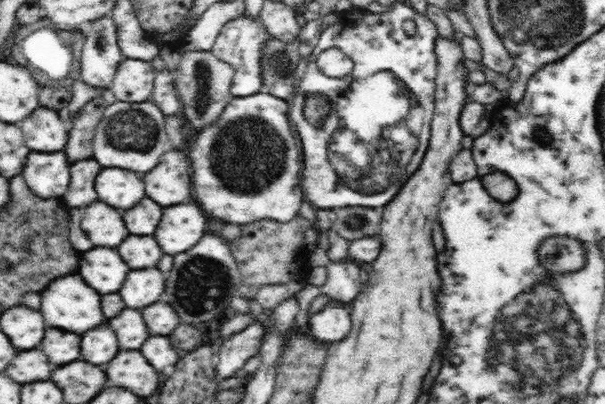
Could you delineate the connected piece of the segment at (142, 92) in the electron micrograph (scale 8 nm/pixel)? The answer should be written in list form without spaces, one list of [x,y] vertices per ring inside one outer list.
[[[125,58],[108,89],[117,101],[146,102],[154,90],[155,70],[150,62]]]

